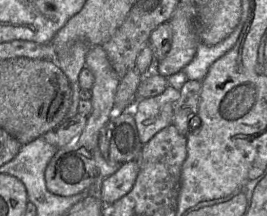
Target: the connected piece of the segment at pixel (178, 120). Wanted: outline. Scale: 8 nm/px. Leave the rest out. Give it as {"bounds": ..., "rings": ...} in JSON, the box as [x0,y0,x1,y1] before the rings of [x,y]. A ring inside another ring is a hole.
{"bounds":[172,80,201,137],"rings":[[[187,80],[180,90],[180,98],[174,103],[172,124],[185,137],[190,133],[195,119],[201,92],[201,81]]]}

